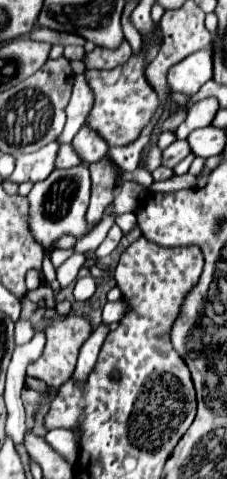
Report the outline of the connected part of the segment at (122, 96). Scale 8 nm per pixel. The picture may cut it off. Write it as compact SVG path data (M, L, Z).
M141 53L139 57L131 57L125 65L115 67L111 71L97 71L97 69L87 69L85 79L93 91L93 107L85 119L85 125L91 127L95 133L99 133L111 147L119 145L129 145L139 139L141 131L151 123L153 115L159 109L159 97L155 89L147 83L145 73L143 73L143 59L145 55Z

